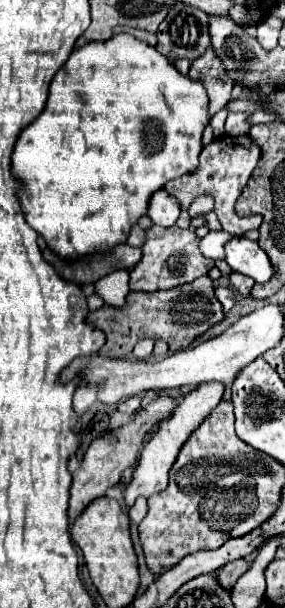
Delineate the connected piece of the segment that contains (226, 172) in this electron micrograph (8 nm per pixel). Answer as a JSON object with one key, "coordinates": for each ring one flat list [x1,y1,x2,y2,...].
{"coordinates":[[244,134,244,136,220,136,216,140,212,140,200,154,200,166,194,174,184,174,182,178,174,178,170,182,166,182,164,190,168,194,172,194,174,198,178,198,180,202,180,218,178,218,178,226,180,228,188,228,188,208,190,204,198,198,198,196,212,196,214,198,214,212,218,216,218,222,222,226,224,232,232,234,232,236,242,236,248,230,260,228,262,216,260,214,252,214,252,216,238,216,232,208,236,204,236,200,242,194,242,188,246,188,252,170,256,168,256,162,260,158,260,148,256,144,252,144,252,140]]}

